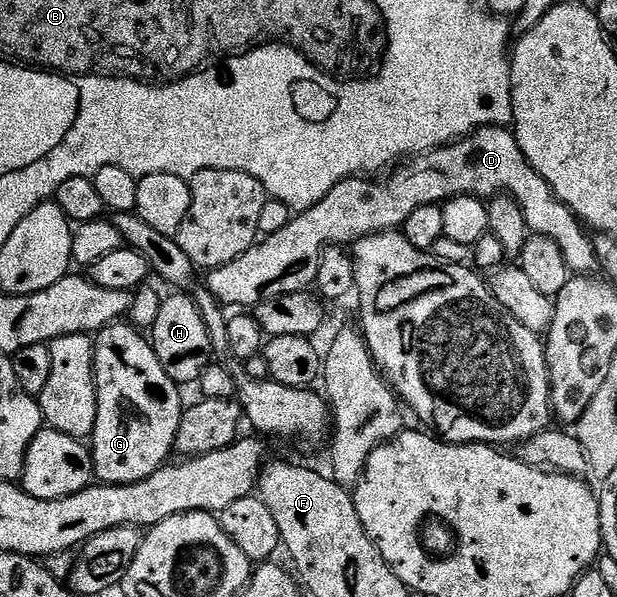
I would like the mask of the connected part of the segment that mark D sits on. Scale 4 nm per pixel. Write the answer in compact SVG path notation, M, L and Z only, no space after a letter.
M489 125L485 129L476 129L451 145L442 145L430 153L412 158L404 167L394 168L389 175L382 185L376 185L373 182L376 180L360 176L348 177L331 187L331 191L327 191L319 203L300 210L290 219L283 231L258 240L256 245L239 255L239 259L218 269L208 270L207 288L211 295L225 307L256 307L284 293L300 293L314 284L318 258L326 246L349 247L373 233L400 230L407 215L424 205L441 205L453 197L492 199L506 191L521 208L530 234L549 237L559 247L570 274L589 275L598 268L586 226L578 221L573 212L553 194L548 183L525 162L517 136L508 128Z

